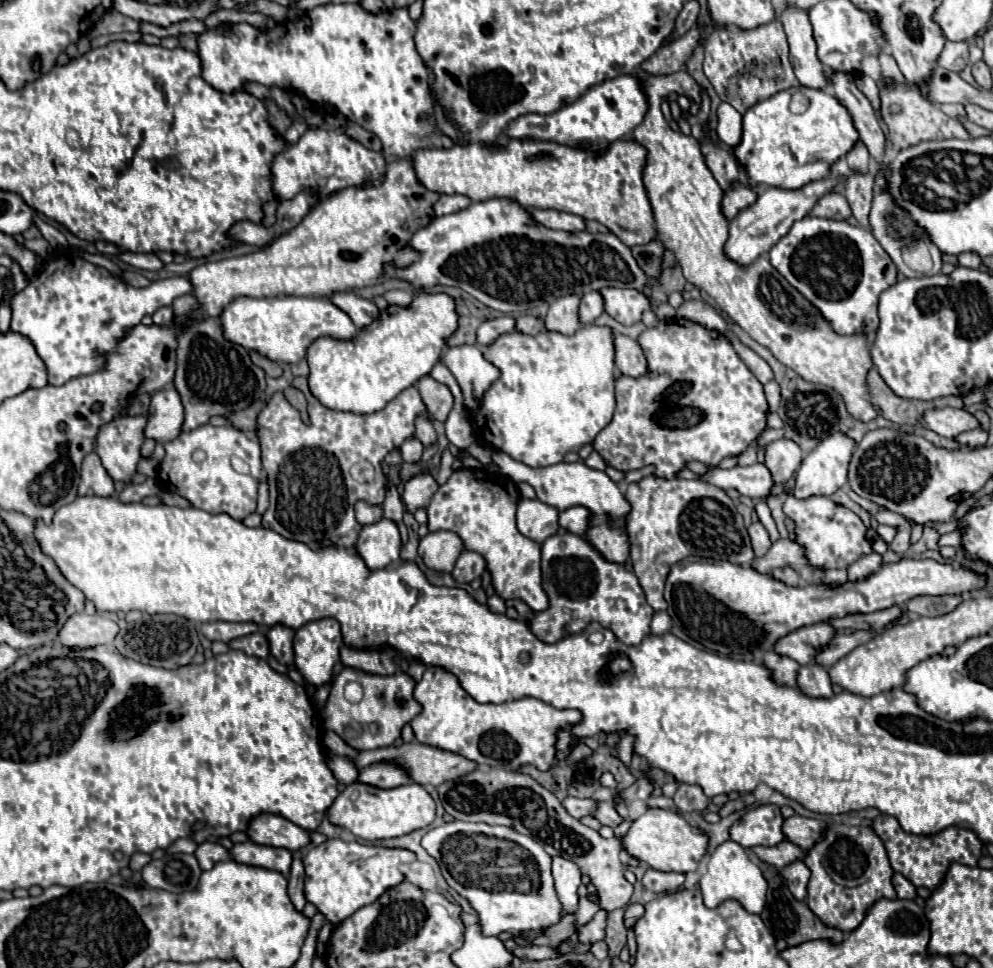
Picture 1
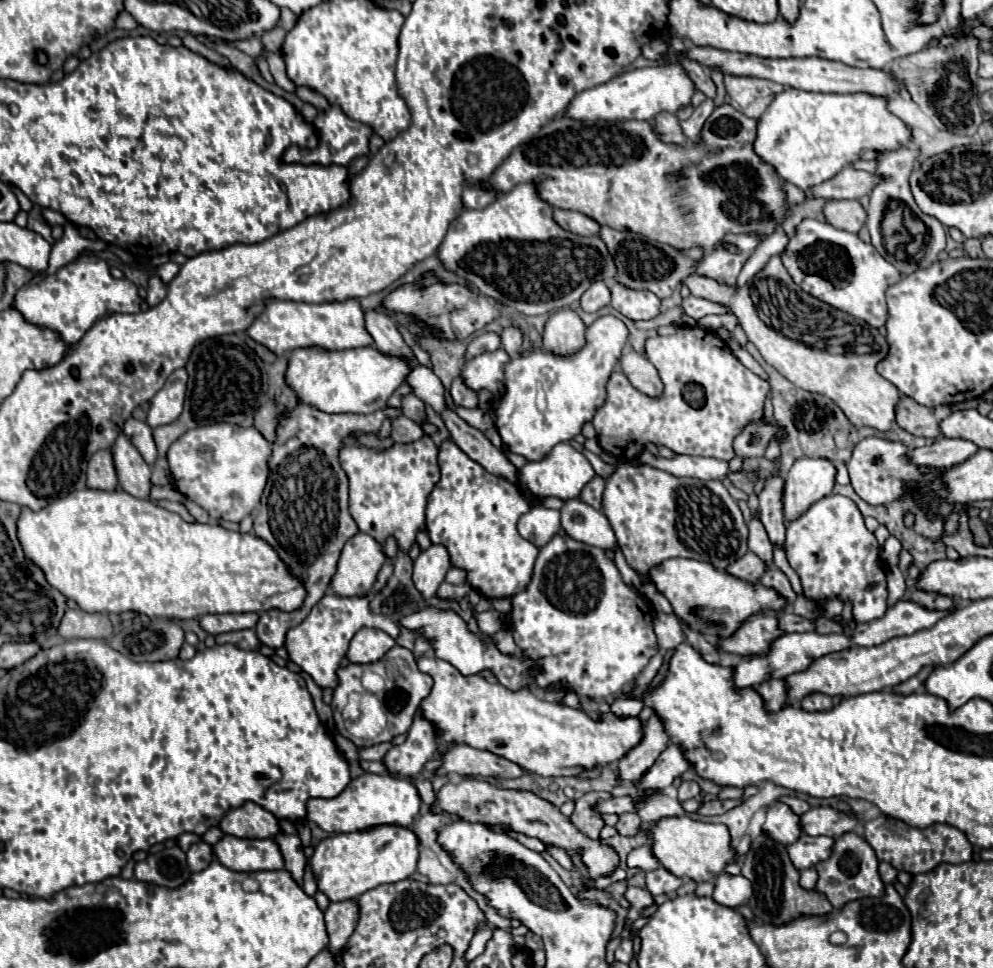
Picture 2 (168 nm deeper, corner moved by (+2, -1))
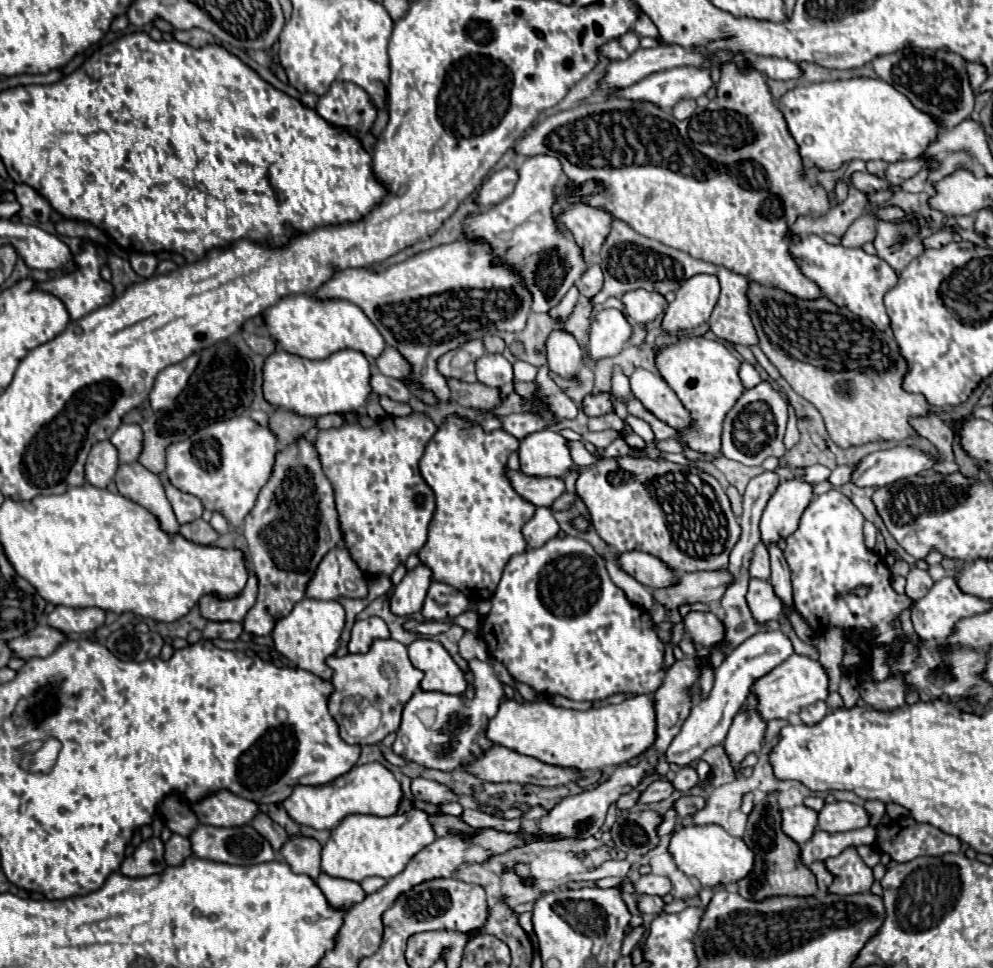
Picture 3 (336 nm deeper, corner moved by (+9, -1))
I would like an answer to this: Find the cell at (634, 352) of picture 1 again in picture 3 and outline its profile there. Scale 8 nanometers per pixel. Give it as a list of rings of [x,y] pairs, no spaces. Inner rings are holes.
[[[636,369],[630,377],[630,387],[634,397],[660,421],[666,421],[678,431],[692,425],[690,413],[686,413],[686,407],[682,401],[678,401],[678,395],[666,385],[660,375],[654,375],[646,369]]]

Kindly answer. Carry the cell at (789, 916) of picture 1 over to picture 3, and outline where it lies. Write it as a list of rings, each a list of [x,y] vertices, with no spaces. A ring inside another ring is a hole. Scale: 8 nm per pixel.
[[[768,793],[762,803],[756,803],[752,813],[748,815],[748,825],[744,833],[744,841],[748,847],[756,853],[756,865],[752,873],[738,881],[738,891],[746,899],[766,899],[774,895],[792,895],[792,897],[808,897],[816,893],[816,881],[814,875],[806,865],[798,861],[798,849],[800,845],[790,841],[786,833],[782,833],[782,815],[778,807],[778,793]]]

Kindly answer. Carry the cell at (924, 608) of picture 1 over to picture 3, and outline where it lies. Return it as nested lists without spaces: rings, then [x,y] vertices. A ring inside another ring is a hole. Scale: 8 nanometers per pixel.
[[[910,569],[908,577],[906,577],[906,595],[910,599],[918,601],[930,591],[932,585],[934,585],[934,581],[930,579],[928,571],[924,571],[924,569]]]

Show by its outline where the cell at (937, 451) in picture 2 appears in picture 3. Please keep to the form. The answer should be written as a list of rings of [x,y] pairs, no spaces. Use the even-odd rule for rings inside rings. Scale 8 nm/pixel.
[[[894,447],[876,451],[858,461],[850,481],[858,487],[884,487],[902,477],[918,475],[938,461],[912,447]]]

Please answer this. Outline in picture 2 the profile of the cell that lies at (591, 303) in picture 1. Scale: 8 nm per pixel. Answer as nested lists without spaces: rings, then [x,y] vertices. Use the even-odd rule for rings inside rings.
[[[595,281],[581,297],[581,309],[587,311],[587,313],[595,313],[599,311],[601,307],[607,307],[611,301],[611,293],[607,289],[605,283],[601,281]]]

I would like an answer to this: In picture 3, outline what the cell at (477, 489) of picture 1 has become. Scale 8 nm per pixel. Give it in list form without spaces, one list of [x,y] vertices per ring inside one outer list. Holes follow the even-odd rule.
[[[448,415],[426,445],[424,457],[420,459],[422,477],[436,495],[436,511],[428,529],[428,541],[418,551],[418,559],[432,571],[434,581],[452,585],[454,589],[462,591],[470,601],[490,599],[496,591],[508,559],[526,549],[522,525],[534,515],[536,507],[520,497],[506,477],[508,455],[514,453],[518,445],[520,441],[516,437],[510,437],[510,433],[506,433],[504,429],[486,433],[478,423],[472,423],[458,415]]]

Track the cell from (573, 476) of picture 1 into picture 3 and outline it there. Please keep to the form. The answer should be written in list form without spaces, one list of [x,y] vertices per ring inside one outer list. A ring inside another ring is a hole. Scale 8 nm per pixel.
[[[542,429],[542,433],[530,433],[526,441],[520,441],[520,471],[534,477],[564,477],[572,463],[566,439],[554,429]]]

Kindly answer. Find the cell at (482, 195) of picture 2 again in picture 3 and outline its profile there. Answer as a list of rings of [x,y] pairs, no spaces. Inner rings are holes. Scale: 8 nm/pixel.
[[[504,167],[504,169],[496,171],[488,181],[482,183],[482,187],[478,191],[478,201],[484,207],[502,203],[506,197],[512,195],[516,181],[518,181],[518,171],[514,167]]]

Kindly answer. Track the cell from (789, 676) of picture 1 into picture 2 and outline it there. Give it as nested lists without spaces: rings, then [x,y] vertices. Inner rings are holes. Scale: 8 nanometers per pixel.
[[[769,677],[767,681],[763,681],[757,691],[761,693],[763,701],[765,701],[765,707],[769,711],[779,711],[785,703],[787,703],[787,691],[789,691],[789,685],[785,679],[775,679],[775,677]]]

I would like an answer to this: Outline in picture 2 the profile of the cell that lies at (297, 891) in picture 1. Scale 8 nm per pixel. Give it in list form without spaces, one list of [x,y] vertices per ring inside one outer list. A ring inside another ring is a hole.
[[[281,833],[275,837],[283,859],[285,859],[285,869],[291,873],[291,877],[297,881],[297,885],[303,885],[303,873],[305,873],[305,865],[307,865],[307,857],[303,851],[303,843],[297,835],[287,835]]]

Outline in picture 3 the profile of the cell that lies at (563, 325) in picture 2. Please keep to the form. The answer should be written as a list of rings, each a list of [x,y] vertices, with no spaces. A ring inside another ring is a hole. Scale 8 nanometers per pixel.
[[[552,331],[546,341],[546,359],[550,371],[566,381],[578,379],[582,365],[582,349],[576,339],[564,331]]]

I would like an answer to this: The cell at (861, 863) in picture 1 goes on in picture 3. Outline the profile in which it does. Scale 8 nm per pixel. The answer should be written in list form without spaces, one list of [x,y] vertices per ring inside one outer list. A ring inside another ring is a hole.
[[[854,847],[844,849],[838,857],[828,857],[824,863],[834,875],[834,883],[828,889],[830,893],[854,895],[870,891],[870,885],[874,883],[872,869],[860,859]]]

